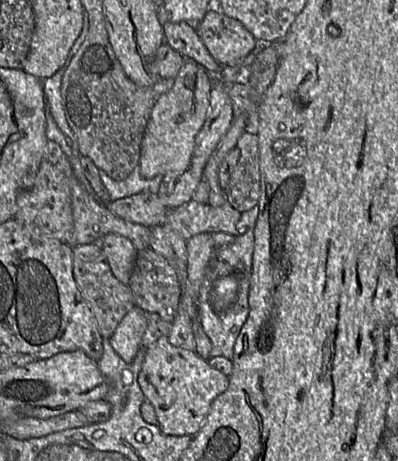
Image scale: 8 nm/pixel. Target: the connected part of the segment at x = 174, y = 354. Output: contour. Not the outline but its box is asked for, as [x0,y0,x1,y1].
[138,337,229,436]

